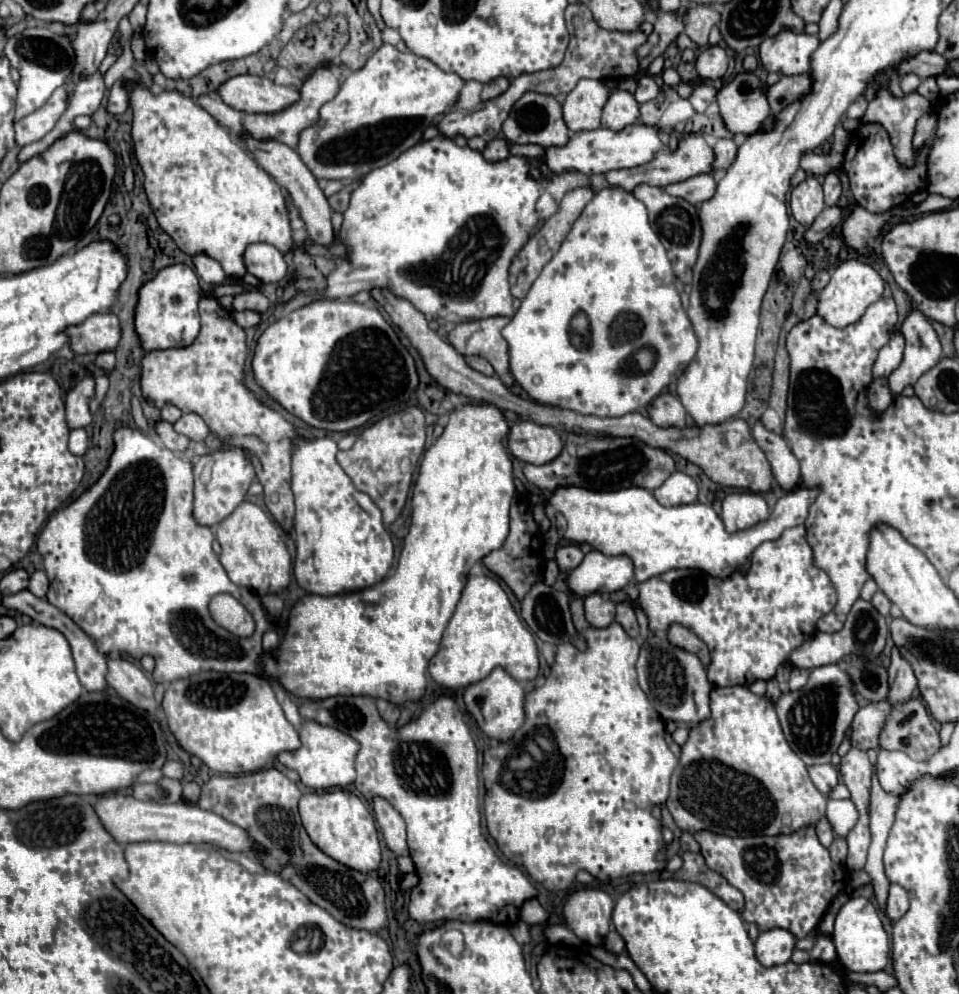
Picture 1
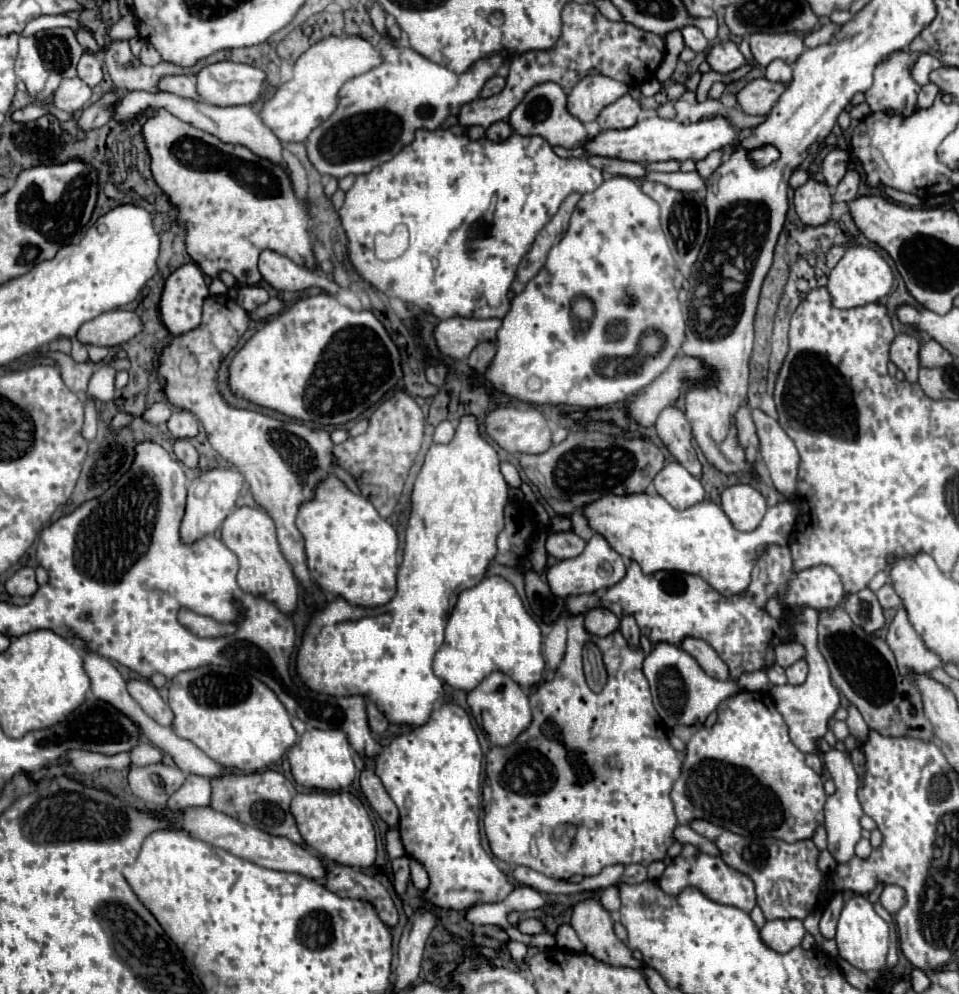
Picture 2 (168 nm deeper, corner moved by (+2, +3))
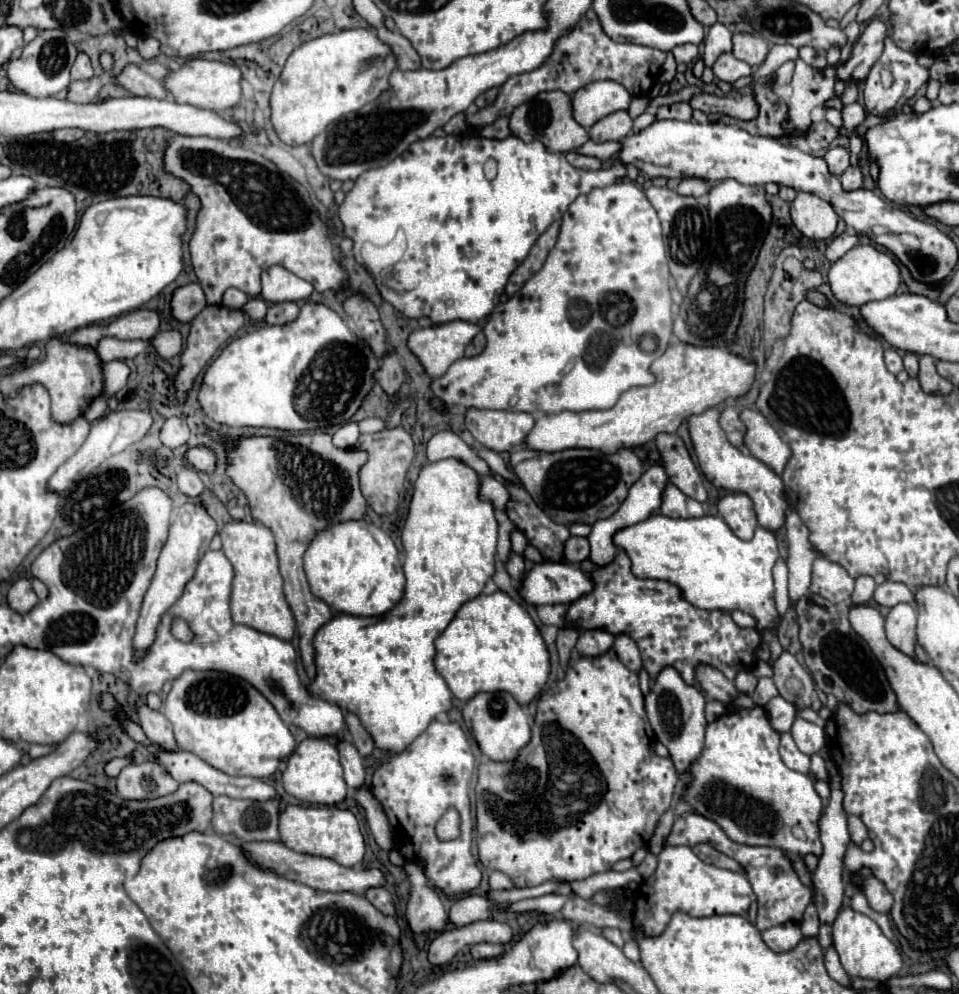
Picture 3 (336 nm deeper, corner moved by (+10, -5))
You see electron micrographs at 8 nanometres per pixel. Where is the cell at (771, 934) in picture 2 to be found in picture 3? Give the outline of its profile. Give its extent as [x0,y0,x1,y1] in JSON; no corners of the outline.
[761,922,803,952]

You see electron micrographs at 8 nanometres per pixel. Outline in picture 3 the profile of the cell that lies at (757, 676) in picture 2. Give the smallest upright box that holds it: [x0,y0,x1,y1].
[733,670,757,694]

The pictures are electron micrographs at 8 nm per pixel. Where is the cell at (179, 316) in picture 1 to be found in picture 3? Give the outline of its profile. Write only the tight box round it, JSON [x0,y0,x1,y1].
[171,282,205,324]

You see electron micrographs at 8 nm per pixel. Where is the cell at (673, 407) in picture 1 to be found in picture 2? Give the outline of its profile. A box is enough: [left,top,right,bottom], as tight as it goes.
[655,406,701,478]

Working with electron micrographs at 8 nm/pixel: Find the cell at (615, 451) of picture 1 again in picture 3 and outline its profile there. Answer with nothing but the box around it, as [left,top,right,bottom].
[513,448,643,524]

